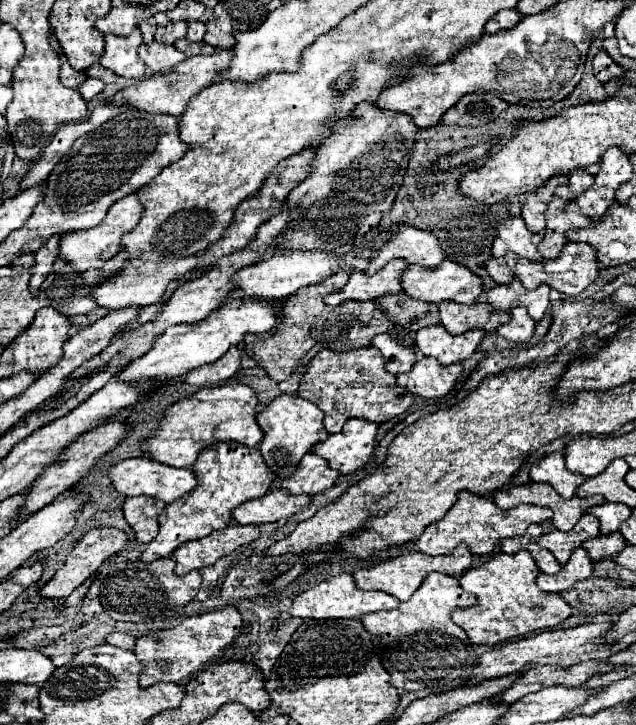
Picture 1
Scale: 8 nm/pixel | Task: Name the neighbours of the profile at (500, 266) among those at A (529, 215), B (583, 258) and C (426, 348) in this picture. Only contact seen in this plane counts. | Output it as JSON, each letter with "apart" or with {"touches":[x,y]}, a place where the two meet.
{"A":"apart","B":{"touches":[514,267]},"C":"apart"}

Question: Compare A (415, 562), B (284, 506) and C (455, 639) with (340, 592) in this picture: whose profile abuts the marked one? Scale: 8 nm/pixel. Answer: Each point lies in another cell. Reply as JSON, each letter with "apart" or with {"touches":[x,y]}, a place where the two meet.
{"A":{"touches":[375,590]},"B":"apart","C":{"touches":[380,610]}}

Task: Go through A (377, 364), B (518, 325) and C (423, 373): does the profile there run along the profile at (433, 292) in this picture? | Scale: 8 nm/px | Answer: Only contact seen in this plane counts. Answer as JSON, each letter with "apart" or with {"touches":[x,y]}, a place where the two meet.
{"A":"apart","B":"apart","C":"apart"}

